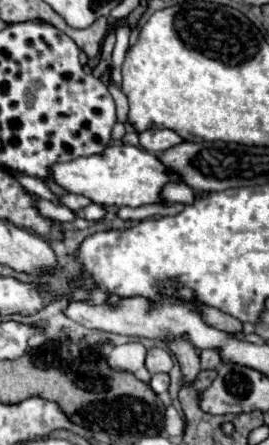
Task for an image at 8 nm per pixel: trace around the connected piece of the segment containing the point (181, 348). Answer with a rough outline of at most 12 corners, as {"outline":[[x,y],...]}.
{"outline":[[183,337],[167,341],[167,349],[177,357],[183,383],[201,371],[199,355]]}

